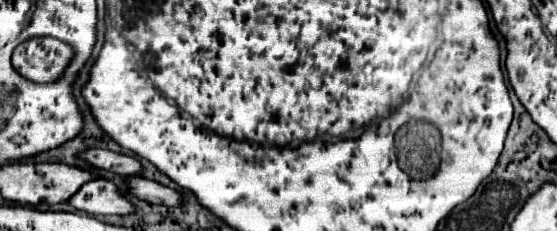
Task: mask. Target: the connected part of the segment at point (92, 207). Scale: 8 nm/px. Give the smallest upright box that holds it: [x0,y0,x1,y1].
[69,179,133,215]

